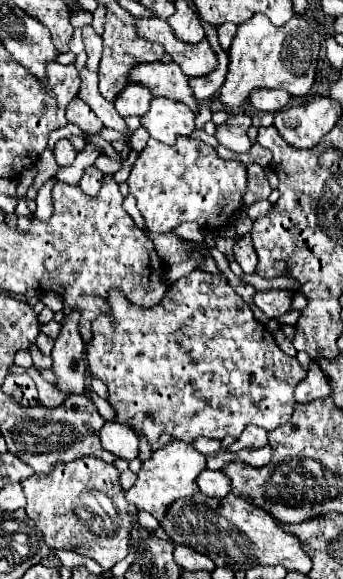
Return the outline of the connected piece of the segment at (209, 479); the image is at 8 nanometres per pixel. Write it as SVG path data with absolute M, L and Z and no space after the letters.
M202 471L198 475L198 487L208 497L226 497L232 493L232 483L224 471Z

